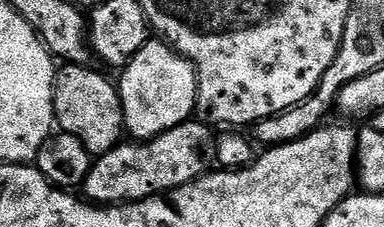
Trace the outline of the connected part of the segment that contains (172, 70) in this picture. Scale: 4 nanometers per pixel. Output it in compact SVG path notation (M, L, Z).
M152 38L131 58L125 68L121 69L122 81L117 81L118 97L122 103L122 123L125 131L130 132L135 141L154 140L160 134L180 126L185 120L195 115L198 106L198 71L190 61L184 59L175 48L170 47L165 39Z

